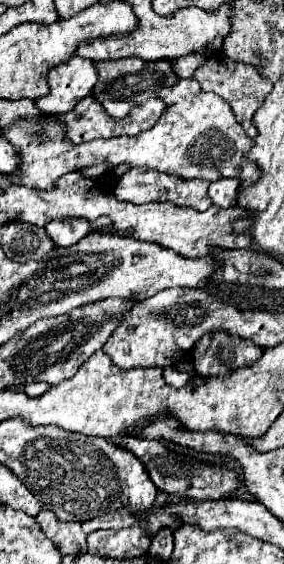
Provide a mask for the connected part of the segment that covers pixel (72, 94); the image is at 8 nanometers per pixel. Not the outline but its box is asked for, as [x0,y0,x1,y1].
[35,57,99,115]

